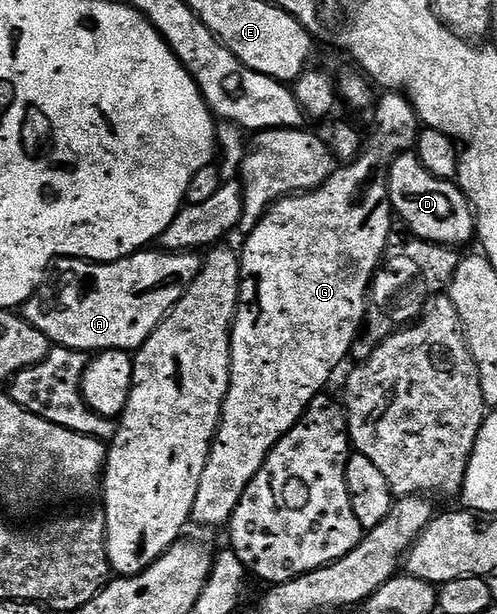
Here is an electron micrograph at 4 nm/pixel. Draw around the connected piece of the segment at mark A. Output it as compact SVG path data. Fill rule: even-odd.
M139 251L118 261L84 261L63 257L42 278L38 290L21 306L21 316L55 346L97 355L105 349L137 351L186 289L202 266L197 252Z

